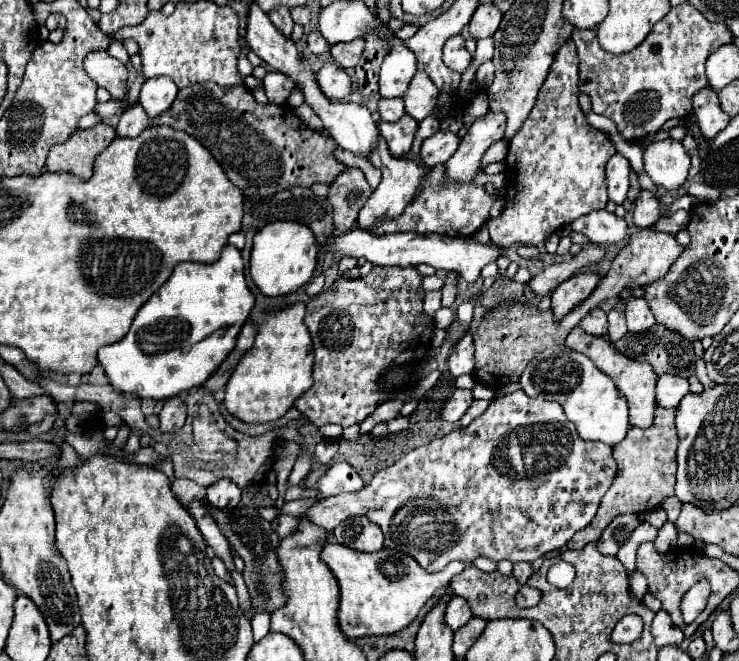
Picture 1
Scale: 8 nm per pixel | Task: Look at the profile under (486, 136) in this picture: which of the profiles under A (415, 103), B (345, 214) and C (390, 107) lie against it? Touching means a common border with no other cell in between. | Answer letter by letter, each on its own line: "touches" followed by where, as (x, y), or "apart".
A: apart
B: apart
C: apart

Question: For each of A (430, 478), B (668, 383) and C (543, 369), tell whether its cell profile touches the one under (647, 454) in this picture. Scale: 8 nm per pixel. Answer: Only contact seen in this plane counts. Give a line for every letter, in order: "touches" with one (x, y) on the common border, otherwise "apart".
A: touches (602, 496)
B: touches (666, 407)
C: touches (623, 439)

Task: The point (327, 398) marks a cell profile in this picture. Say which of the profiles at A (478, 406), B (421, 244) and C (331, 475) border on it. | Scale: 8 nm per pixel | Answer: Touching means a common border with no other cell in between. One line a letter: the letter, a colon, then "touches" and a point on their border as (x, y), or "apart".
A: apart
B: touches (395, 266)
C: apart

